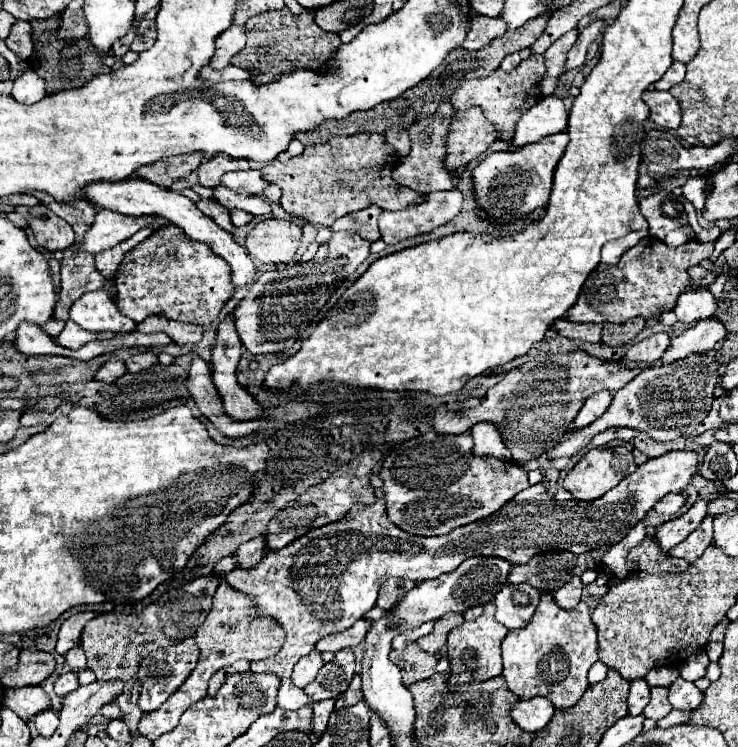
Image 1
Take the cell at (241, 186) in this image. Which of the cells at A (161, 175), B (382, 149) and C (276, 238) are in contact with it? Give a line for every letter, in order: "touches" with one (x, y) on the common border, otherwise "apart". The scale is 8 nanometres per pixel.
A: apart
B: touches (264, 177)
C: apart

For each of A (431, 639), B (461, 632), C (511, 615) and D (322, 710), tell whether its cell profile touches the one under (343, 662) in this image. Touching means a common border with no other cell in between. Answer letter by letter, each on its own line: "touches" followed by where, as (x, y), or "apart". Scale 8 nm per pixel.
A: apart
B: apart
C: apart
D: touches (323, 699)

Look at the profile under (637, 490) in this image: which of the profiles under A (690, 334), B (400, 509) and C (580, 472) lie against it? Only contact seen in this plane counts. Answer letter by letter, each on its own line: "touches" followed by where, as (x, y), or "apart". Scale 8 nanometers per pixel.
A: apart
B: touches (450, 530)
C: touches (608, 490)

